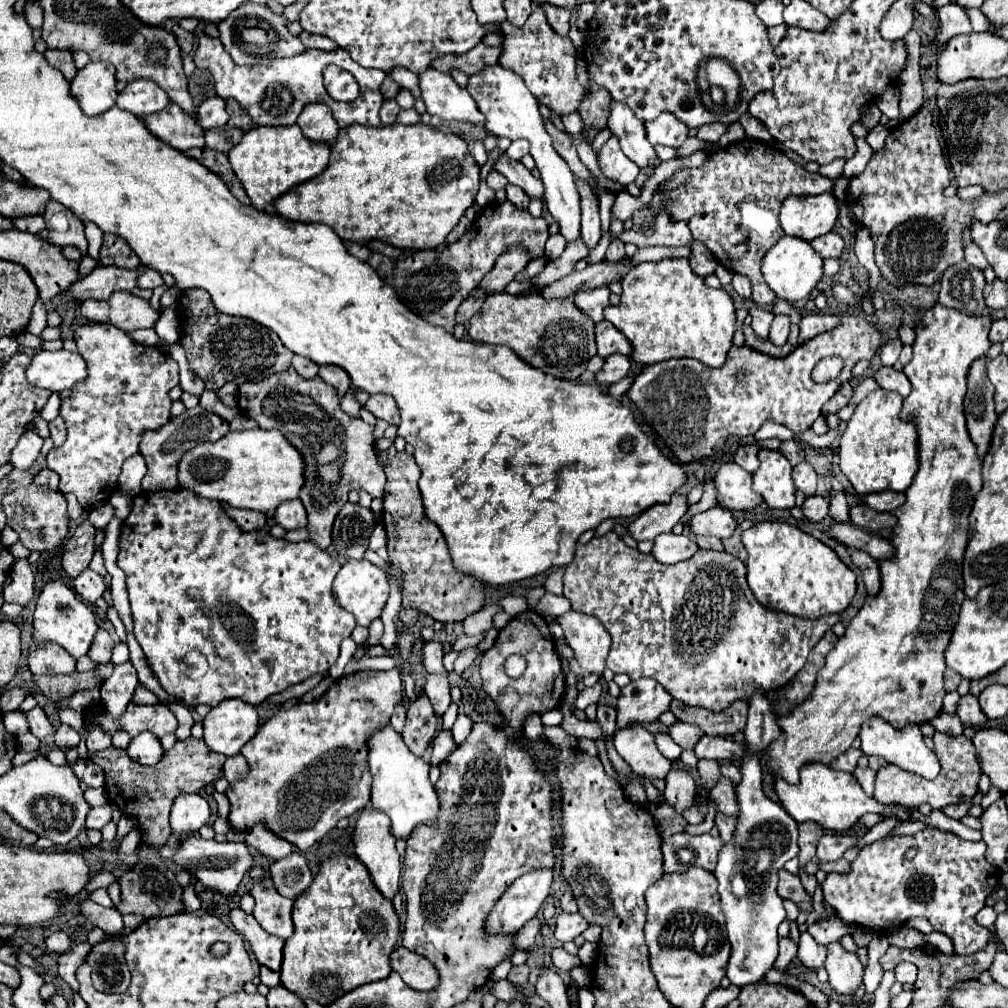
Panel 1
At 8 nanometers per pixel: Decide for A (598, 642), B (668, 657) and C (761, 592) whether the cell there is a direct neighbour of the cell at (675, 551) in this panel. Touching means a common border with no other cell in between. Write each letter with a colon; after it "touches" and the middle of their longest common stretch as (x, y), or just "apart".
A: apart
B: touches (675, 562)
C: apart

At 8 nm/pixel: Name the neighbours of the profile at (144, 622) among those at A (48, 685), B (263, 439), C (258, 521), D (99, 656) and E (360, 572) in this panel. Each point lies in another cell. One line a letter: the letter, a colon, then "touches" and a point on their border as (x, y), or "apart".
A: apart
B: touches (198, 495)
C: touches (234, 520)
D: apart
E: touches (348, 611)

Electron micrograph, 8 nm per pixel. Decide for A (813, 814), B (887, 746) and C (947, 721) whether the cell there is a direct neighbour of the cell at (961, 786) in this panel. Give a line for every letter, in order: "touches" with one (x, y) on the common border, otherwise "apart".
A: touches (881, 802)
B: touches (917, 774)
C: touches (947, 734)

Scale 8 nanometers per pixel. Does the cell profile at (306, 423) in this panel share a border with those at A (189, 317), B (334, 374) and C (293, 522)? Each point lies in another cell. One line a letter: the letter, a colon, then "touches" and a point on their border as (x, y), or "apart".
A: touches (266, 377)
B: touches (330, 384)
C: touches (305, 511)

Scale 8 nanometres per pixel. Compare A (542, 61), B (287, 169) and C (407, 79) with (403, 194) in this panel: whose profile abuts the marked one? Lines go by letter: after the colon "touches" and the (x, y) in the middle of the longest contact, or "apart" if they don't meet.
A: apart
B: touches (306, 180)
C: apart

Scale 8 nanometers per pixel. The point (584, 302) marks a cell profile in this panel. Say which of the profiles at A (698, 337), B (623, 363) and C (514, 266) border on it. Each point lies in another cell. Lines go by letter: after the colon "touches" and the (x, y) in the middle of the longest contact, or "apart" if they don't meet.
A: touches (603, 312)
B: apart
C: apart

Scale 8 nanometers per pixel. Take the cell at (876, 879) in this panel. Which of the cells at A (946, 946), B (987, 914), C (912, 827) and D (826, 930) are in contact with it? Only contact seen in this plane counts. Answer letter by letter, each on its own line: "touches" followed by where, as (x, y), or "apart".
A: touches (949, 938)
B: touches (981, 924)
C: touches (909, 835)
D: touches (846, 921)

